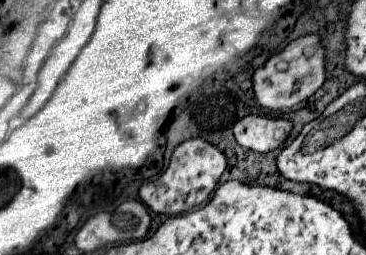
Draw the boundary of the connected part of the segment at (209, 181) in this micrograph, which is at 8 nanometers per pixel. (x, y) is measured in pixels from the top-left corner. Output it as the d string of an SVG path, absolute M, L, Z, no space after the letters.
M195 138L195 140L185 140L181 142L173 154L171 154L171 162L169 168L157 178L157 180L149 180L139 188L139 196L141 200L159 214L181 214L187 210L185 198L189 192L197 192L201 196L201 202L207 200L207 196L213 192L213 188L217 186L223 170L227 166L227 160L223 156L223 152L219 148L215 148L213 144Z

